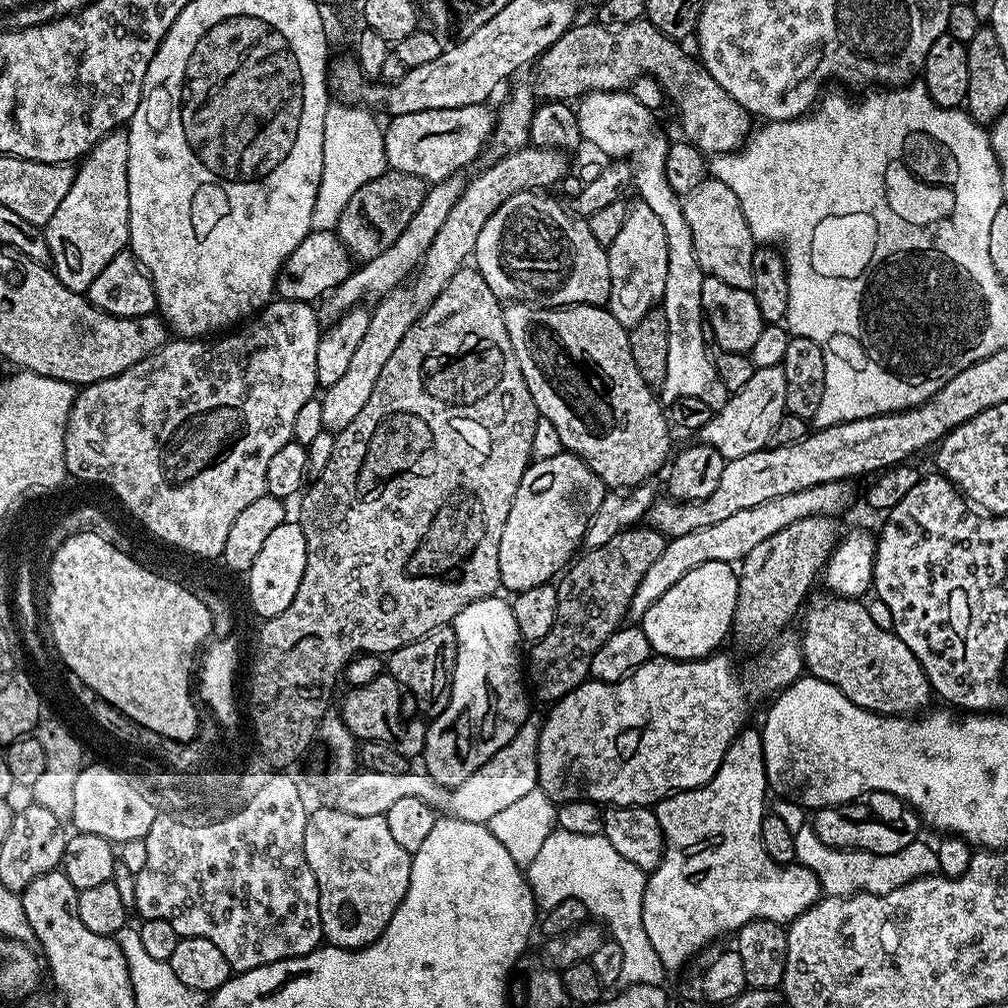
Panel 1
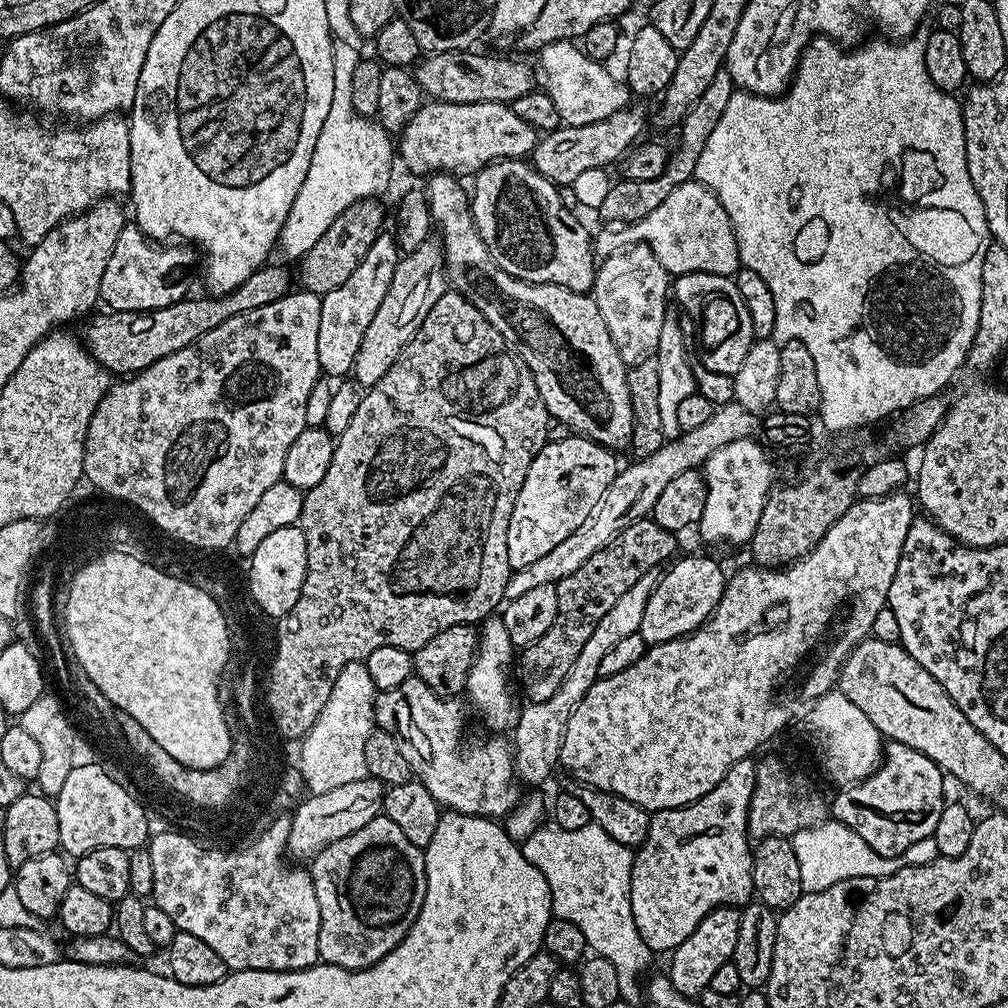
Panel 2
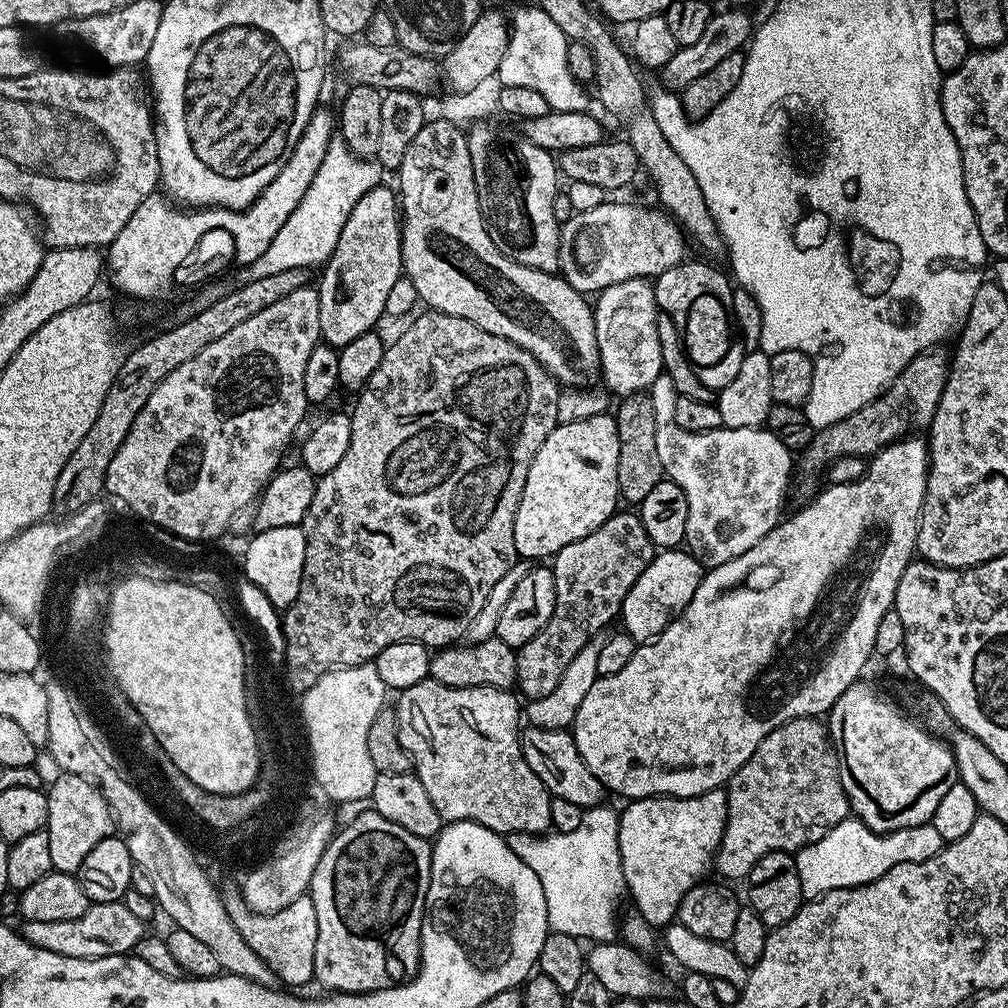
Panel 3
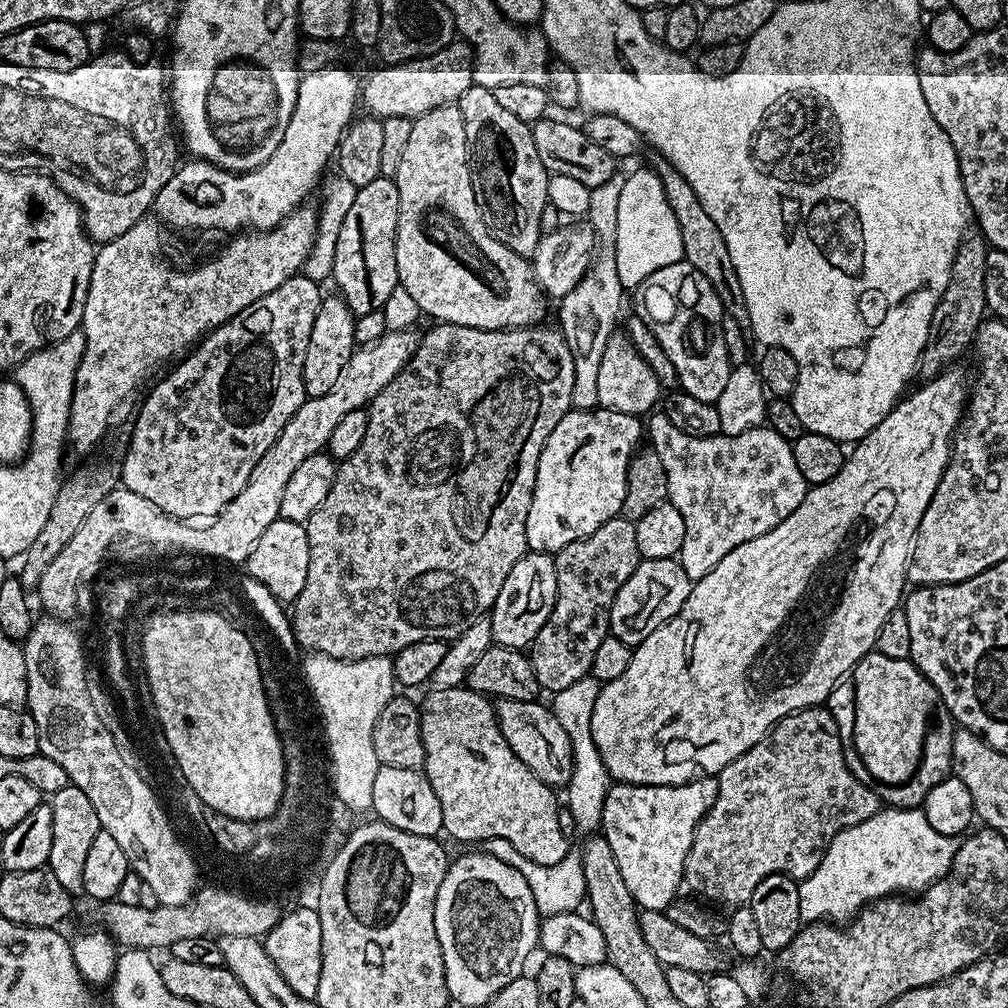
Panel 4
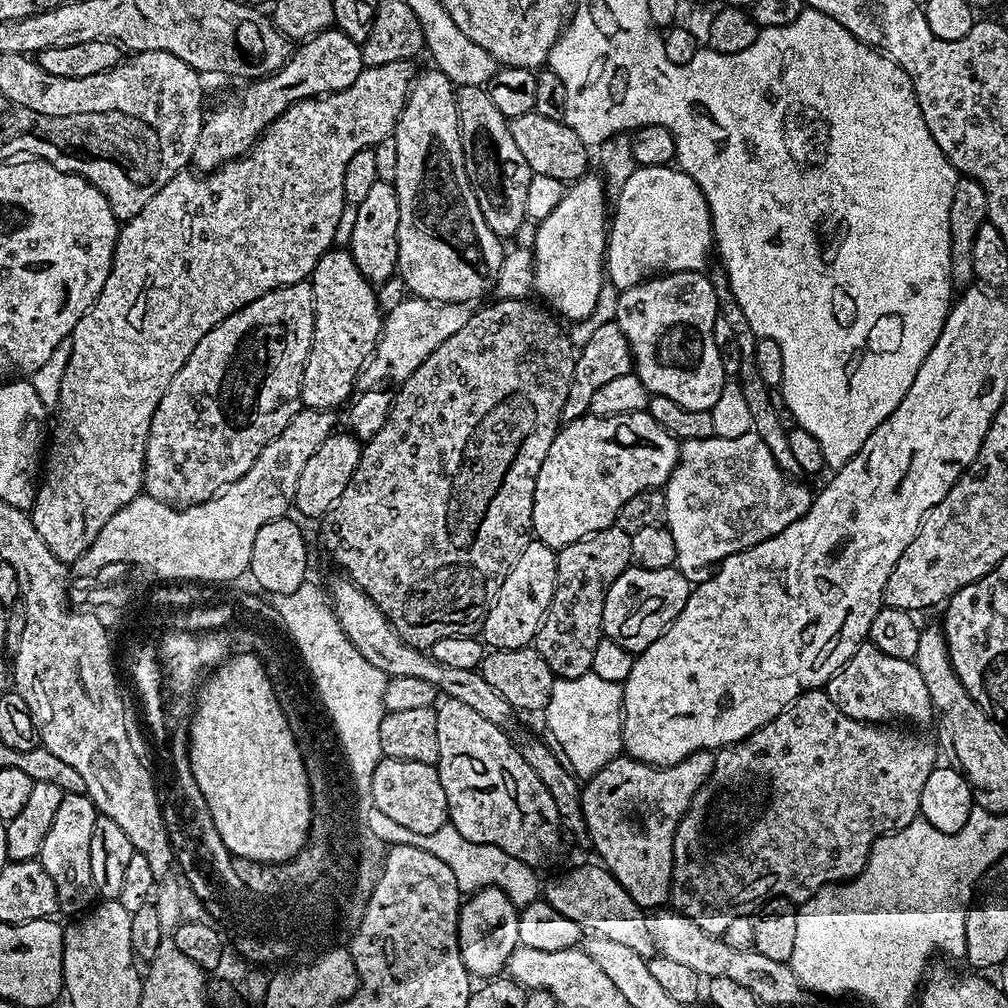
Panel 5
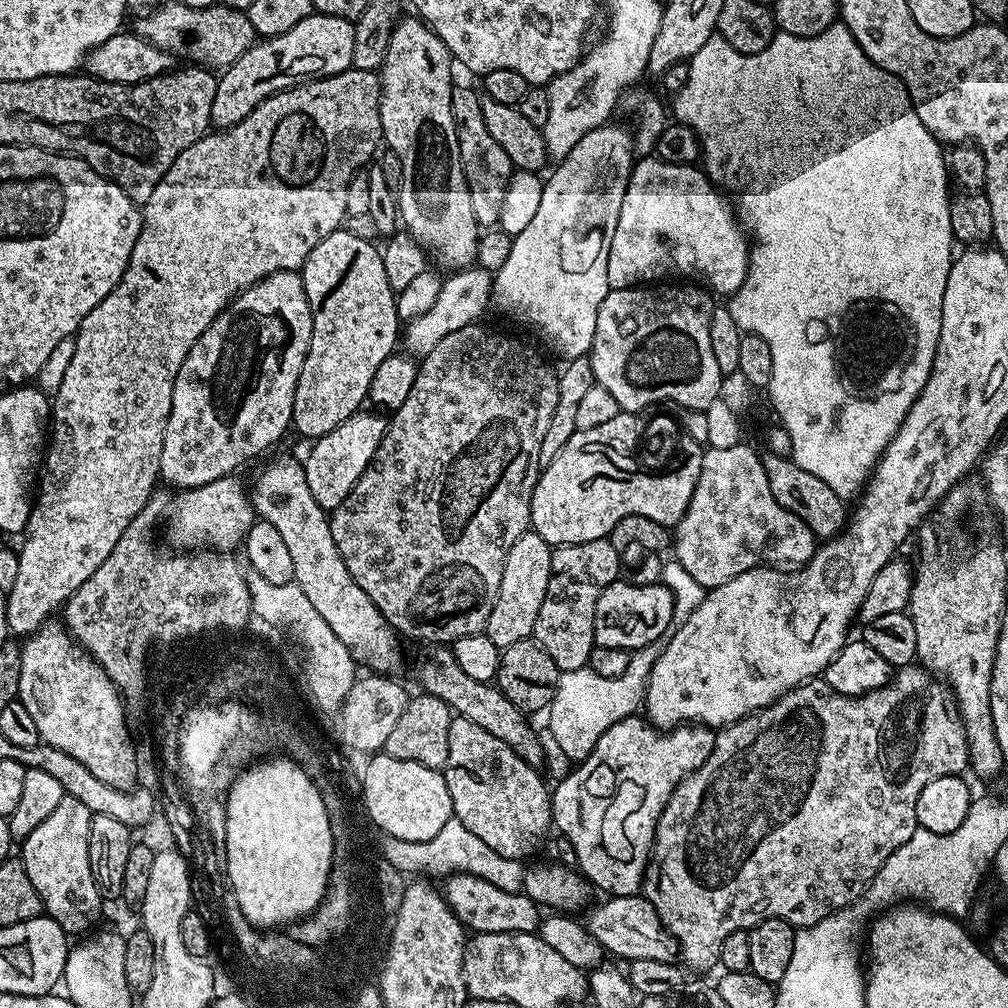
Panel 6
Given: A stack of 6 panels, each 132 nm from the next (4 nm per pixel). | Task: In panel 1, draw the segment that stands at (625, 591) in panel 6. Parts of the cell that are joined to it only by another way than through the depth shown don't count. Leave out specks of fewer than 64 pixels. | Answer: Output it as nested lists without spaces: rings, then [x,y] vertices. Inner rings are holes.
[[[702,562],[702,566],[694,566],[683,578],[678,578],[650,610],[646,610],[642,621],[642,627],[646,638],[650,638],[650,646],[657,657],[669,660],[704,660],[713,655],[716,648],[728,632],[733,631],[732,619],[738,606],[738,572],[735,567],[726,562]]]

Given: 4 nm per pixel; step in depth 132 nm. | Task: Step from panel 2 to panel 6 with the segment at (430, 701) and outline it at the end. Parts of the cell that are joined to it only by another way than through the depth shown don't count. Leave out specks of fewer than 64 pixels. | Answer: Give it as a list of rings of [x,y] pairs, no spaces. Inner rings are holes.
[[[456,716],[450,722],[450,750],[444,763],[444,781],[450,790],[452,815],[482,838],[490,850],[498,850],[511,860],[528,856],[544,840],[553,827],[552,797],[541,773],[530,767],[494,734],[474,726],[466,718]]]

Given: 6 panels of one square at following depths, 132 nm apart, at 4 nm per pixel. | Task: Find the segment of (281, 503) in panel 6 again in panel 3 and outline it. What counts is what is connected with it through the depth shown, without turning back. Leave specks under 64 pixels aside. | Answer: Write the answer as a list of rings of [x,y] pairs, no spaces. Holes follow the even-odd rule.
[[[525,727],[520,733],[520,749],[530,770],[552,796],[568,799],[585,810],[599,807],[605,801],[605,786],[594,774],[590,774],[589,767],[578,753],[577,743],[574,742],[571,731]]]

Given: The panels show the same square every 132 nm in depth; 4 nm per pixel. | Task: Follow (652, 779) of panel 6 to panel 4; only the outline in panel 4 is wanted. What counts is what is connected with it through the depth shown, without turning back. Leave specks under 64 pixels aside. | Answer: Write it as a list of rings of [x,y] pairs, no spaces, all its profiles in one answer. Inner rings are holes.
[[[699,776],[697,780],[670,786],[616,782],[608,789],[600,819],[602,834],[606,842],[610,842],[610,850],[614,850],[614,858],[618,861],[618,870],[622,870],[622,879],[626,881],[630,894],[641,909],[664,912],[665,908],[677,899],[679,892],[676,891],[682,888],[686,854],[690,854],[690,842],[694,842],[696,827],[714,806],[717,794],[716,776]]]

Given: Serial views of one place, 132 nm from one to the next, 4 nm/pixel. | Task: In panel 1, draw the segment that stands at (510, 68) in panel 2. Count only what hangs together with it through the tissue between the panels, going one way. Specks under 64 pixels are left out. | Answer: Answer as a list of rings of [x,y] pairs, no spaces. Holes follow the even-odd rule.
[[[641,18],[621,24],[619,26],[605,26],[595,22],[589,24],[573,23],[571,28],[550,46],[540,59],[535,61],[536,88],[535,91],[544,95],[548,102],[568,102],[575,98],[583,98],[590,92],[618,92],[631,89],[639,76],[654,78],[662,86],[665,97],[676,103],[676,112],[680,115],[680,128],[683,139],[693,144],[705,154],[719,154],[721,152],[734,152],[748,139],[754,128],[753,117],[695,59],[692,60],[683,52],[681,45],[670,39],[666,34],[659,32],[647,18]]]

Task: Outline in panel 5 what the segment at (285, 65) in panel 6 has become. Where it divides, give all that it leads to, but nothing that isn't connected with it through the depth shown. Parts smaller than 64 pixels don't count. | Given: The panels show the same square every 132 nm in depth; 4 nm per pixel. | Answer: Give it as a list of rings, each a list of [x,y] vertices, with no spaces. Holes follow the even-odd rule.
[[[335,30],[319,32],[303,41],[293,51],[292,57],[274,74],[253,79],[252,84],[240,97],[236,104],[224,104],[207,113],[204,125],[198,138],[198,146],[194,146],[192,164],[201,173],[216,171],[221,164],[229,160],[238,160],[245,152],[249,152],[260,139],[260,133],[278,119],[292,104],[300,100],[310,100],[318,96],[326,96],[330,92],[341,92],[366,65],[360,45],[356,44],[346,34]]]

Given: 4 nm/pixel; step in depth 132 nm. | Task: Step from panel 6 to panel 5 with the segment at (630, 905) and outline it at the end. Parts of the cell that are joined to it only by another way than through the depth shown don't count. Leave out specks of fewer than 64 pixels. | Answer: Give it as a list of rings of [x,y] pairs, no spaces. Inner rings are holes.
[[[656,910],[647,917],[649,932],[655,944],[655,951],[661,956],[670,958],[679,964],[694,970],[702,978],[731,978],[732,981],[746,986],[754,998],[758,998],[761,1005],[768,1004],[796,1004],[802,995],[800,980],[788,964],[773,962],[763,954],[754,950],[733,950],[726,946],[726,942],[719,936],[711,936],[698,922],[690,922],[690,918],[675,910]]]

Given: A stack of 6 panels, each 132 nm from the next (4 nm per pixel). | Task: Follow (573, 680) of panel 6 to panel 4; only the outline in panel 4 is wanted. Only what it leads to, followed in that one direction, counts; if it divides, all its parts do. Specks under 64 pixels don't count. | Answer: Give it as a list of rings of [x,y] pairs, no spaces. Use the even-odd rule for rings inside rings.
[[[589,674],[574,682],[574,686],[566,686],[566,690],[555,693],[550,700],[552,713],[558,718],[558,722],[562,722],[563,729],[569,735],[570,746],[573,748],[573,774],[566,787],[568,793],[566,807],[570,810],[570,814],[574,814],[577,829],[584,834],[595,833],[601,827],[600,819],[606,794],[614,783],[602,762],[602,754],[598,754],[598,746],[594,746],[590,730],[590,718],[594,718],[594,702],[600,693],[600,685],[600,681]]]

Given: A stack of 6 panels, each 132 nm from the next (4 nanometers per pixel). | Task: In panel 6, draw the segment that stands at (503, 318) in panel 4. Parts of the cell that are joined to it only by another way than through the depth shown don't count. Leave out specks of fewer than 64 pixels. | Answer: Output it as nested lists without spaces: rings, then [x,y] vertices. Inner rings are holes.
[[[405,15],[396,24],[386,50],[386,58],[378,69],[380,78],[380,121],[382,140],[402,162],[402,182],[398,189],[398,216],[408,235],[427,250],[448,270],[463,270],[477,263],[482,229],[470,206],[470,190],[460,161],[458,134],[452,113],[452,68],[454,61],[448,48],[432,33],[431,28],[415,15]]]

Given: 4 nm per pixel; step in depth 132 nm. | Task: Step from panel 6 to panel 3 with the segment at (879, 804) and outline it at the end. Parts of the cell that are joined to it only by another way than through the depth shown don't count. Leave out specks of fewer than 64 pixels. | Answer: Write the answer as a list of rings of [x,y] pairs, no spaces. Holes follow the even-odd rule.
[[[799,716],[782,726],[778,726],[750,754],[748,761],[733,774],[726,785],[728,793],[728,813],[722,834],[720,849],[714,857],[715,871],[725,876],[725,881],[743,881],[751,868],[767,852],[791,852],[818,842],[838,822],[849,819],[850,809],[846,790],[842,790],[838,752],[830,741],[830,733],[823,719],[814,716]]]

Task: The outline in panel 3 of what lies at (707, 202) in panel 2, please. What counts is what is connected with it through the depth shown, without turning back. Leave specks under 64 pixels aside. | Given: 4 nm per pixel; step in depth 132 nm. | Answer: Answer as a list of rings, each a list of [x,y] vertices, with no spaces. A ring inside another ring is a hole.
[[[605,200],[590,210],[575,211],[560,228],[558,270],[564,280],[579,292],[598,294],[606,286],[635,276],[655,278],[685,263],[684,229],[667,212],[653,208]]]

